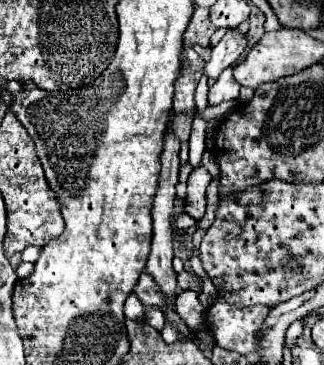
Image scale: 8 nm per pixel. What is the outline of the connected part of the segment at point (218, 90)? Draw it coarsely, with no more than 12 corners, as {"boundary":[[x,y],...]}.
{"boundary":[[233,67],[219,75],[209,87],[209,105],[237,99],[241,85]]}

